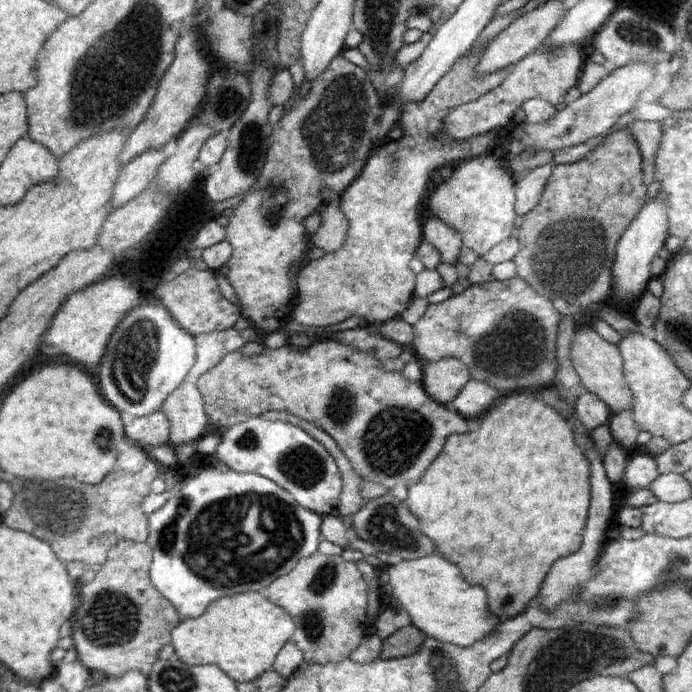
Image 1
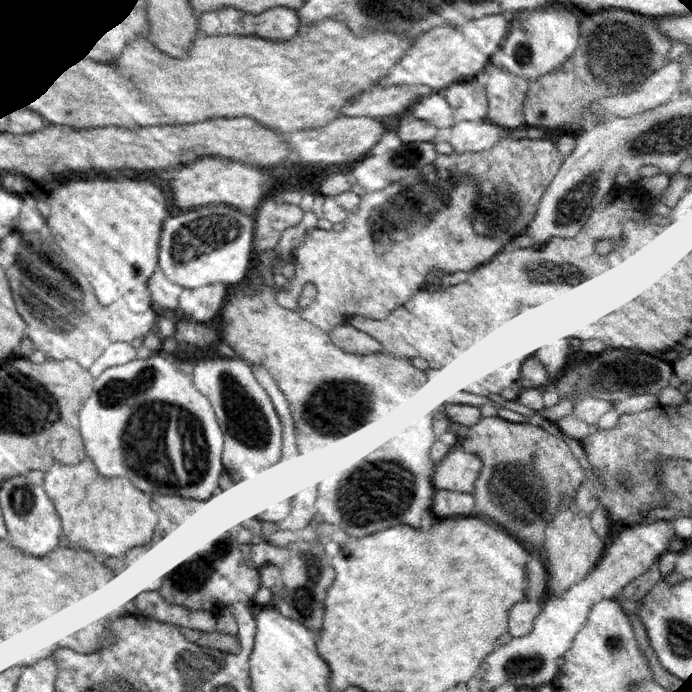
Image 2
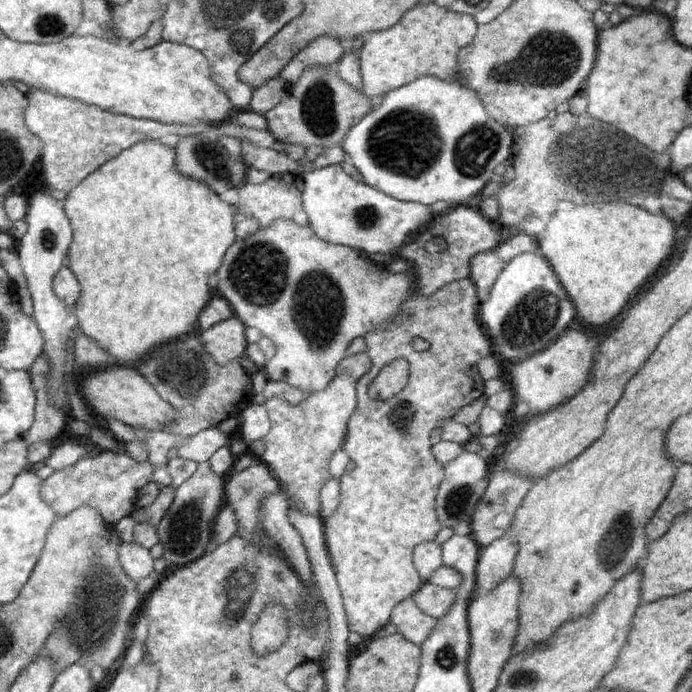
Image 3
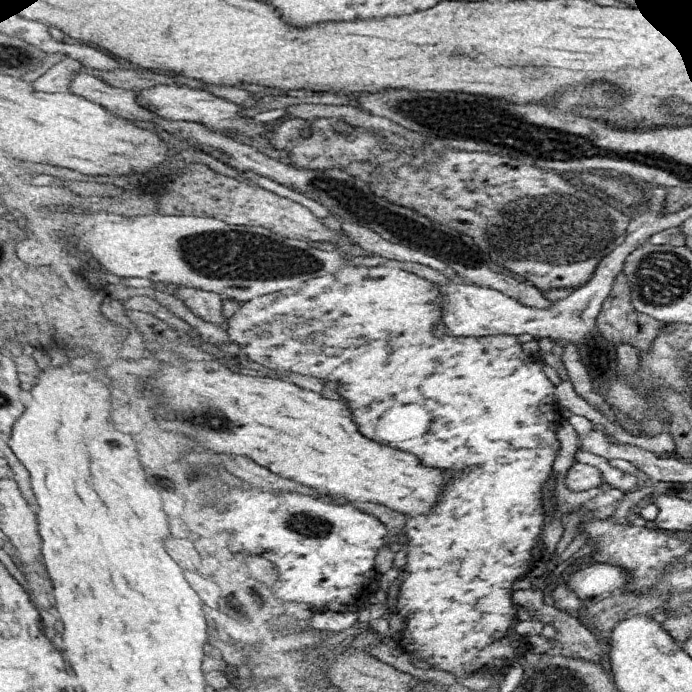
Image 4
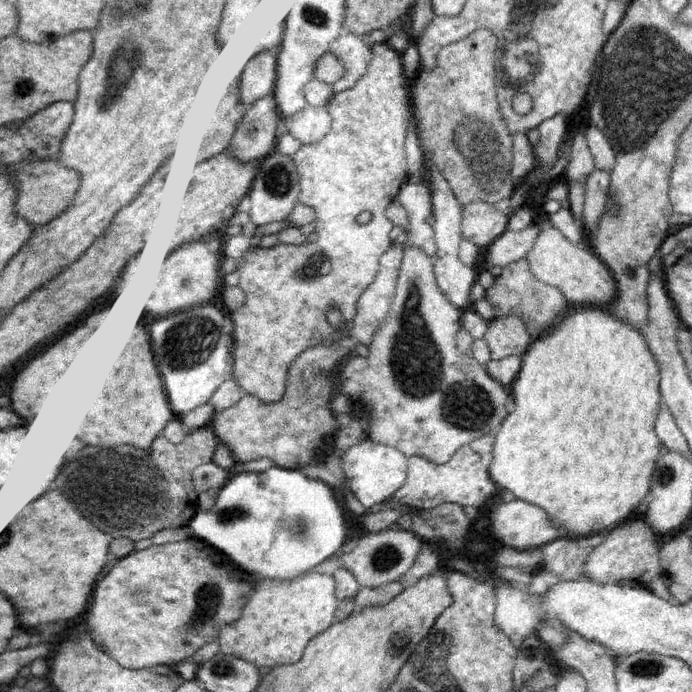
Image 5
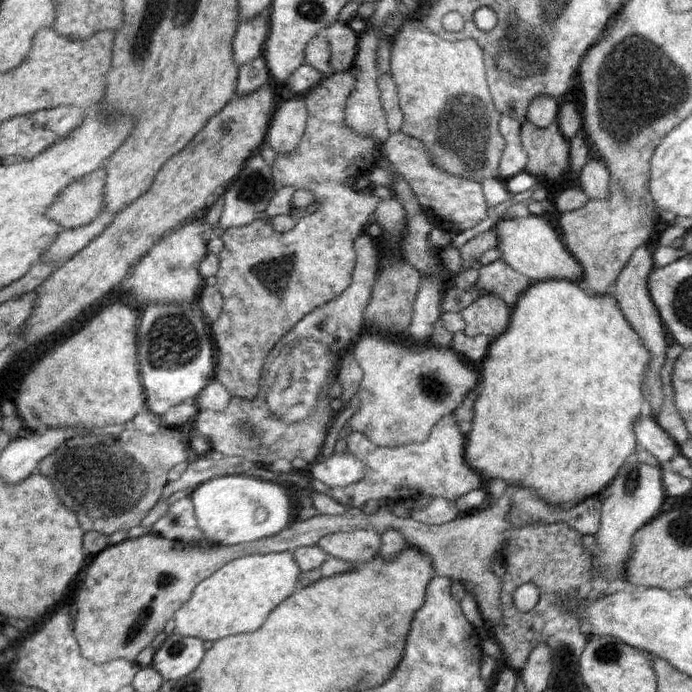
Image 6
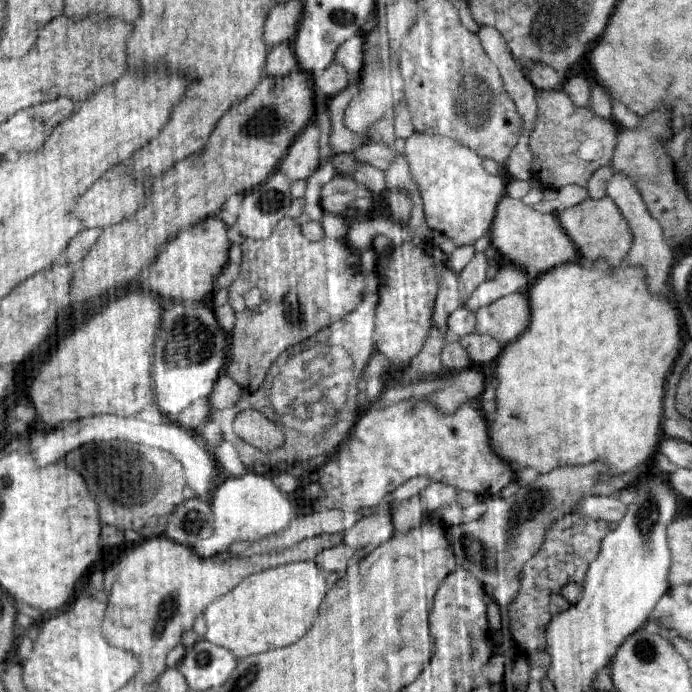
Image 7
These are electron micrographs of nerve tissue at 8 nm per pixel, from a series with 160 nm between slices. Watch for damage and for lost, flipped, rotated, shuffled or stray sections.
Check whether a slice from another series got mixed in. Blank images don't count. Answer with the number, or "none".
4

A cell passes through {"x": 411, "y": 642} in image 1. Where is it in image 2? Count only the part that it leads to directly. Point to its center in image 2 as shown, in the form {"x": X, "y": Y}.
{"x": 226, "y": 644}

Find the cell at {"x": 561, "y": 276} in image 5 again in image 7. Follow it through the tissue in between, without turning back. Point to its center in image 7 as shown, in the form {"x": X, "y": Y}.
{"x": 535, "y": 242}

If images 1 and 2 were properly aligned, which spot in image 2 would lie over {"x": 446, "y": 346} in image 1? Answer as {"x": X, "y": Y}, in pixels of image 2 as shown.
{"x": 473, "y": 456}

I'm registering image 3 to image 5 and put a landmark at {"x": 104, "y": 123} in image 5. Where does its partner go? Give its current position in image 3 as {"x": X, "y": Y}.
{"x": 608, "y": 520}

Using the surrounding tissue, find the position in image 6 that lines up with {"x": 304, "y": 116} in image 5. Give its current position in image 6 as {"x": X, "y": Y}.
{"x": 275, "y": 102}

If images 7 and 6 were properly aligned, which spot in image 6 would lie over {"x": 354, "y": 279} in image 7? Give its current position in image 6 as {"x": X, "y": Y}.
{"x": 341, "y": 271}

